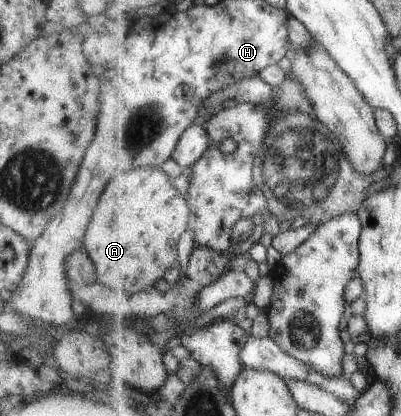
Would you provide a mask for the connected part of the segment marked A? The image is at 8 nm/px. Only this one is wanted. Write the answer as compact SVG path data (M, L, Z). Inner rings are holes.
M160 167L136 168L109 178L86 226L82 248L93 262L98 283L108 286L110 290L136 294L152 288L172 268L178 256L178 240L189 229L190 222L190 204L185 195L174 188L172 181L173 178Z

